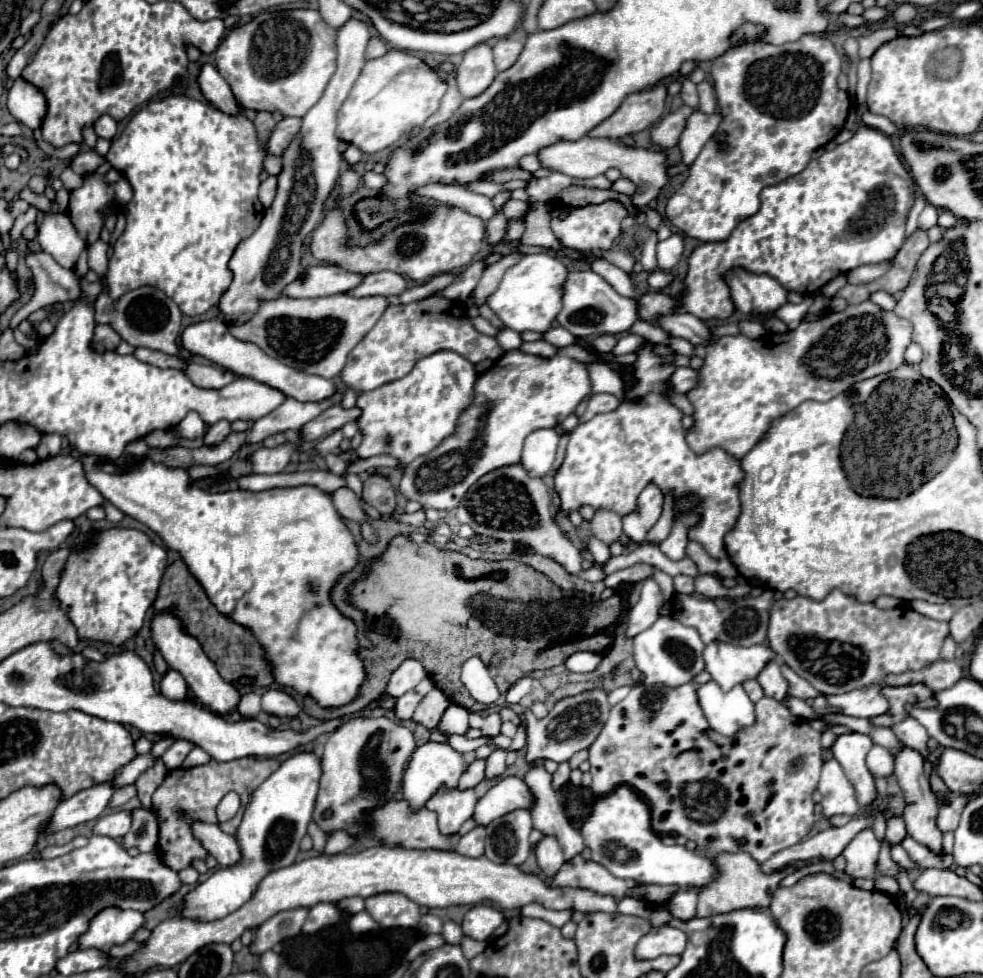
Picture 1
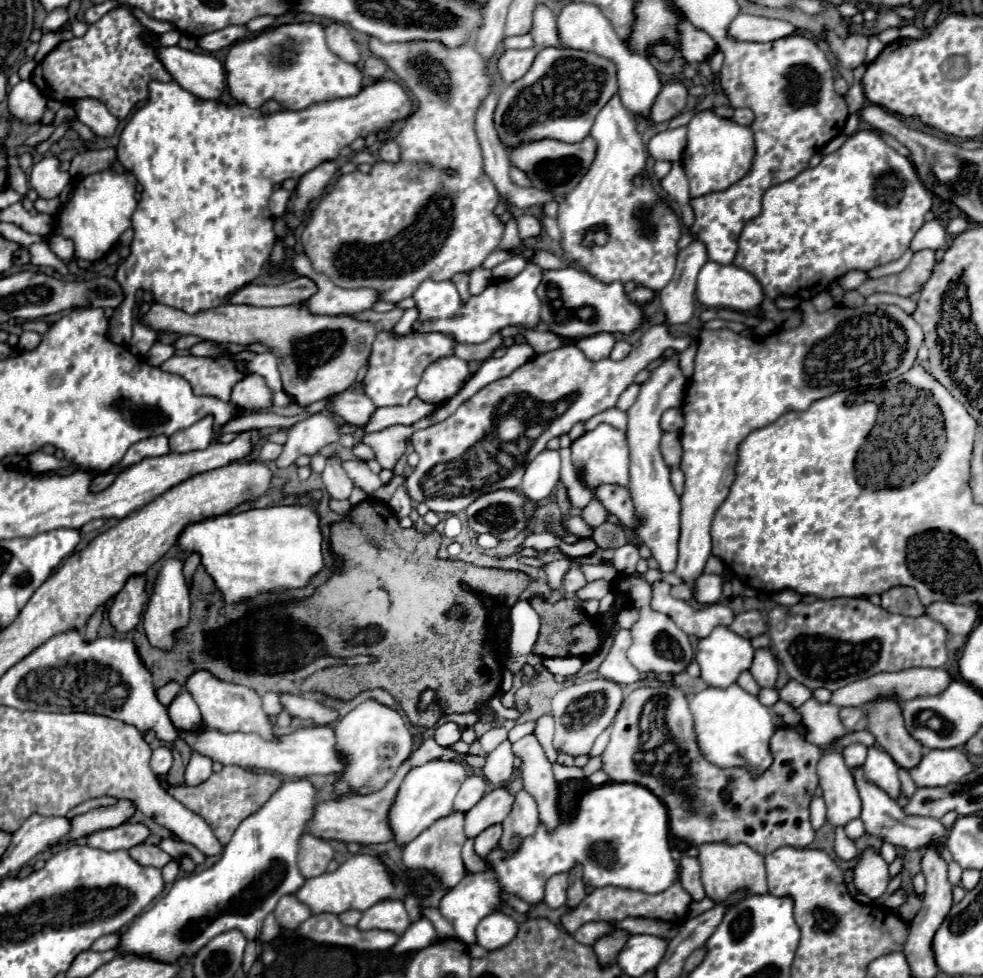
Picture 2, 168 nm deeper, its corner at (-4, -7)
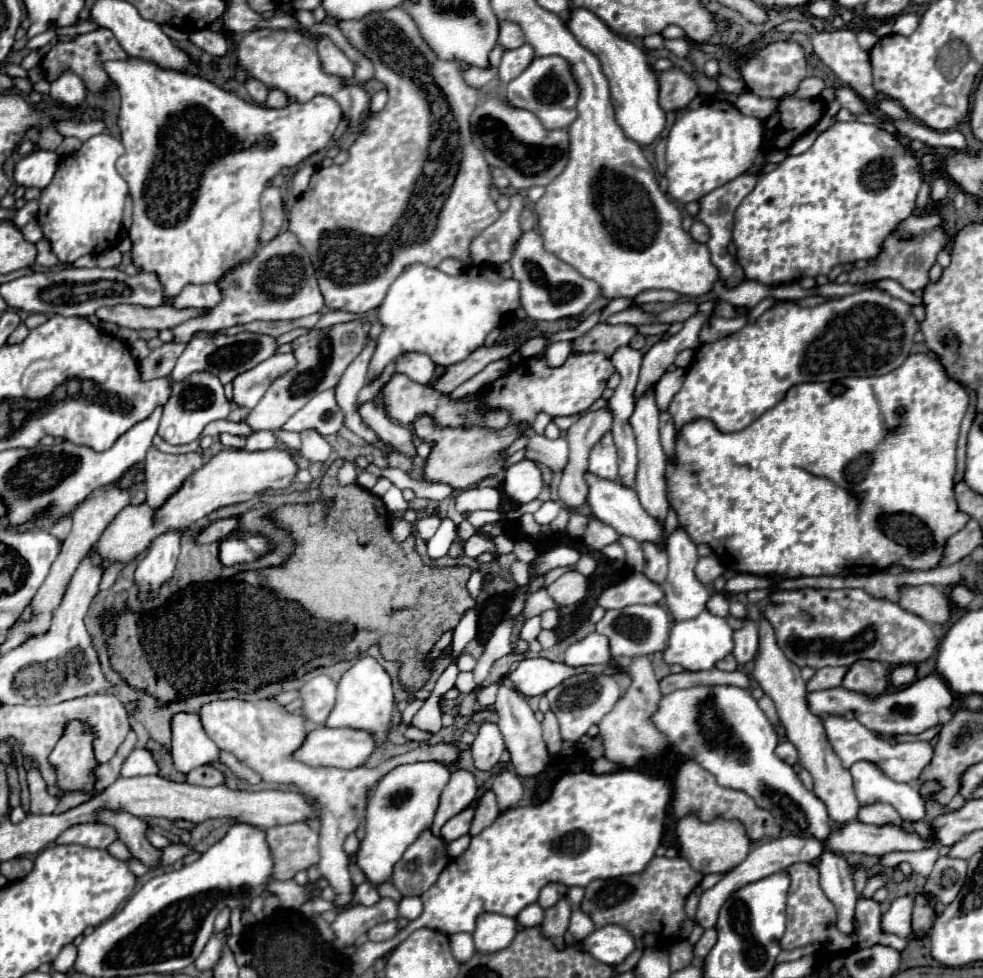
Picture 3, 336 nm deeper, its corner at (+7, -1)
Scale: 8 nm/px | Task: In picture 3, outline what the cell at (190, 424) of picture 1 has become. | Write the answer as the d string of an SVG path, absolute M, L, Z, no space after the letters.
M191 375L189 379L185 379L185 383L171 383L171 389L173 397L163 407L163 417L159 425L159 435L169 445L193 443L207 423L215 419L227 419L229 415L231 405L223 395L223 385L213 375Z

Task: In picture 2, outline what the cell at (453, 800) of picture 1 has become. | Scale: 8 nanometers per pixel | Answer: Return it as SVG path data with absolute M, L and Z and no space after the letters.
M452 813L452 815L436 821L420 837L416 837L412 843L408 843L402 851L402 863L410 871L422 871L422 873L434 875L442 883L442 887L450 889L450 887L458 885L462 881L462 877L466 875L466 869L464 869L462 857L460 857L460 849L462 849L464 841L466 841L464 815L462 813Z

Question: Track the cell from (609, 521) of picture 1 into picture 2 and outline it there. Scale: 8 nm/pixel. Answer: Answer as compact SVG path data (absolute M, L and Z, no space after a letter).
M592 499L582 511L580 511L580 517L590 525L590 527L598 527L600 523L606 521L606 509L600 505L598 499Z

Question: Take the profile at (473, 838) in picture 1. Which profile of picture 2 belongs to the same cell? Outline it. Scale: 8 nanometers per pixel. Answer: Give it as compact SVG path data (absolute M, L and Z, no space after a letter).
M496 823L496 825L490 825L488 829L484 829L476 839L474 839L474 849L480 857L486 857L494 847L496 843L500 841L502 837L502 825Z

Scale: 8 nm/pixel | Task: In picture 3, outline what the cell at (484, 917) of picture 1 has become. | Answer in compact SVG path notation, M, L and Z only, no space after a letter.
M485 913L477 917L477 927L473 931L473 941L477 951L493 953L505 949L513 935L517 933L517 921L497 913Z

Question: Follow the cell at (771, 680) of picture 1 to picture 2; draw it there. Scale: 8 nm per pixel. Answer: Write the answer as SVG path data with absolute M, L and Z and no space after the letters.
M770 649L754 651L754 661L750 665L750 673L760 687L774 687L774 683L778 679L778 665L776 665L776 657L772 655Z

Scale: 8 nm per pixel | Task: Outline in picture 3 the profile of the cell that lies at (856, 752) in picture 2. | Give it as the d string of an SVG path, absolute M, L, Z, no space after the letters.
M823 717L823 723L825 723L825 729L827 729L827 737L837 753L837 757L843 761L843 767L849 769L855 761L861 761L861 759L867 759L867 761L873 761L877 763L885 775L889 775L893 781L899 781L899 783L915 783L919 779L919 775L923 773L923 769L931 763L933 759L933 745L927 743L927 741L913 741L913 743L897 743L897 745L891 745L883 739L877 739L873 731L865 729L859 721L847 721L843 717Z

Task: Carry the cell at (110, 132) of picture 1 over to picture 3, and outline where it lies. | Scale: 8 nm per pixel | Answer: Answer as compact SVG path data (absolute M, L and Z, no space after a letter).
M67 71L51 83L51 99L67 107L81 107L85 103L85 85L75 73Z

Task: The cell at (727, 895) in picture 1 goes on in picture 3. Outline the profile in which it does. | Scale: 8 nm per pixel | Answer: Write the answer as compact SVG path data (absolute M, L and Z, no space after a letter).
M687 815L677 821L677 837L681 855L689 861L689 865L703 873L729 873L733 867L737 867L751 851L751 841L745 835L745 829L737 821L723 821L715 819L713 823L703 823L693 815Z

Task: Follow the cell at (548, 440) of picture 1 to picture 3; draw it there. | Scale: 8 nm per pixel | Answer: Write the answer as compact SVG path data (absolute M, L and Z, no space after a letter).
M523 459L505 471L503 493L517 505L537 499L543 487L543 475L535 461Z

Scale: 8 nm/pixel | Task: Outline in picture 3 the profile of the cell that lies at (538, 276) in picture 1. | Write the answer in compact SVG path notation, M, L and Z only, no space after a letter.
M421 263L405 269L395 283L389 287L383 303L379 305L379 321L383 323L383 333L377 337L377 349L373 353L367 383L383 371L383 367L399 357L405 351L417 351L427 353L437 365L447 367L453 363L459 363L467 359L475 349L479 349L485 343L485 337L501 325L503 317L517 311L521 307L521 289L515 279L503 279L495 267L477 267L471 265L463 269L461 275L451 277L441 273L439 269L425 267Z

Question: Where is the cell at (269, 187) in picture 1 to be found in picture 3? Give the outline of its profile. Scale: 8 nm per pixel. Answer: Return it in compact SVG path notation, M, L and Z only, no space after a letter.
M269 185L261 195L261 209L263 209L263 231L261 241L269 241L277 237L285 223L285 211L283 211L283 195L281 189L275 185Z

